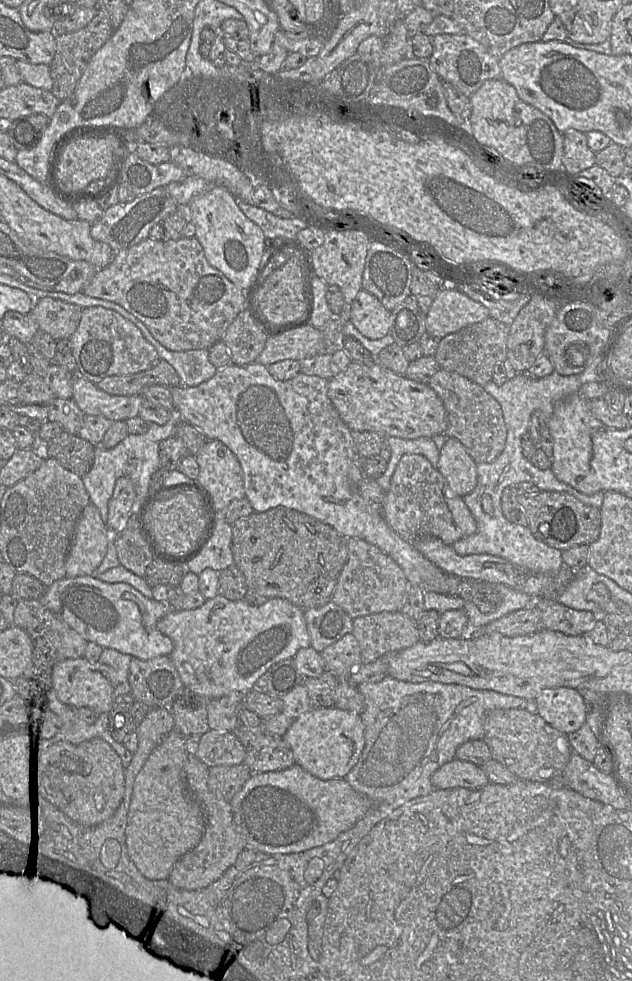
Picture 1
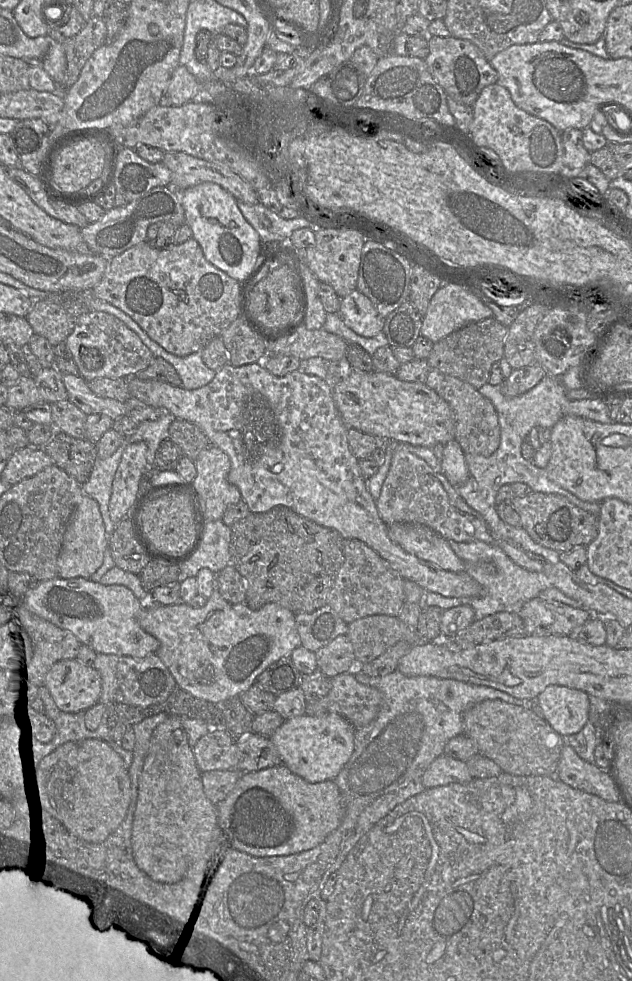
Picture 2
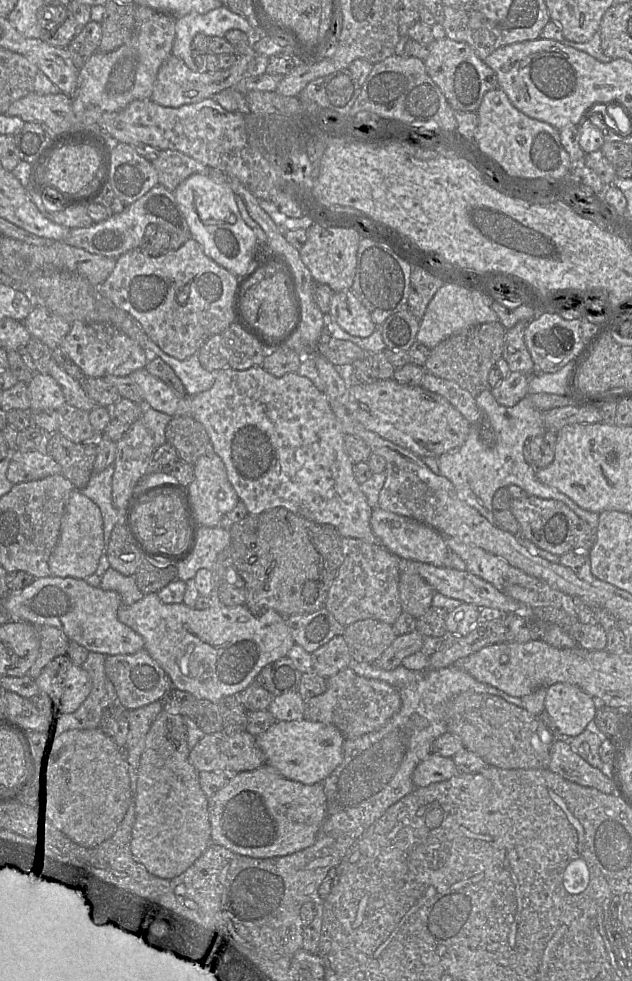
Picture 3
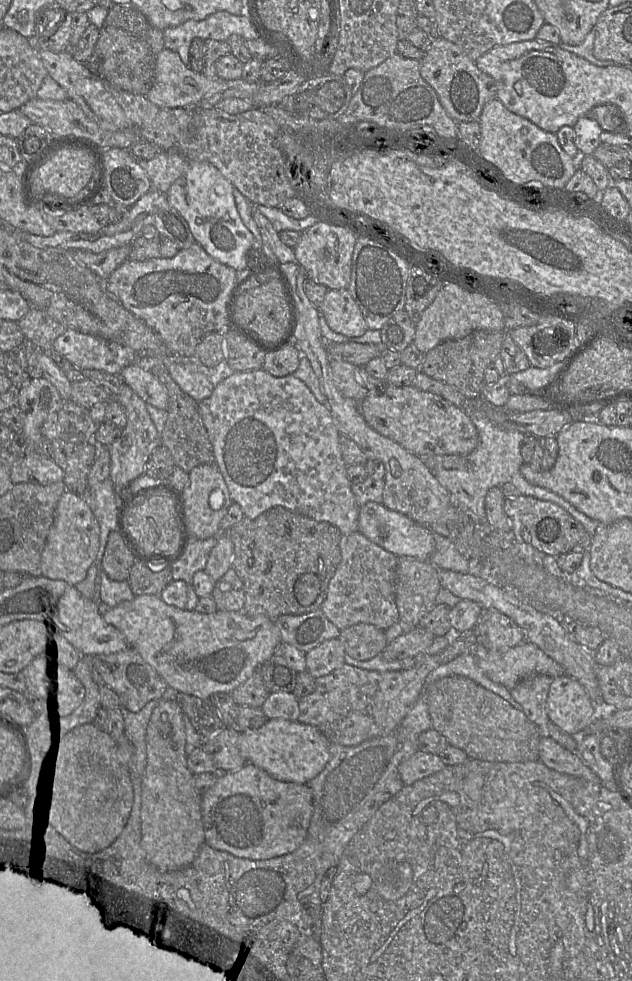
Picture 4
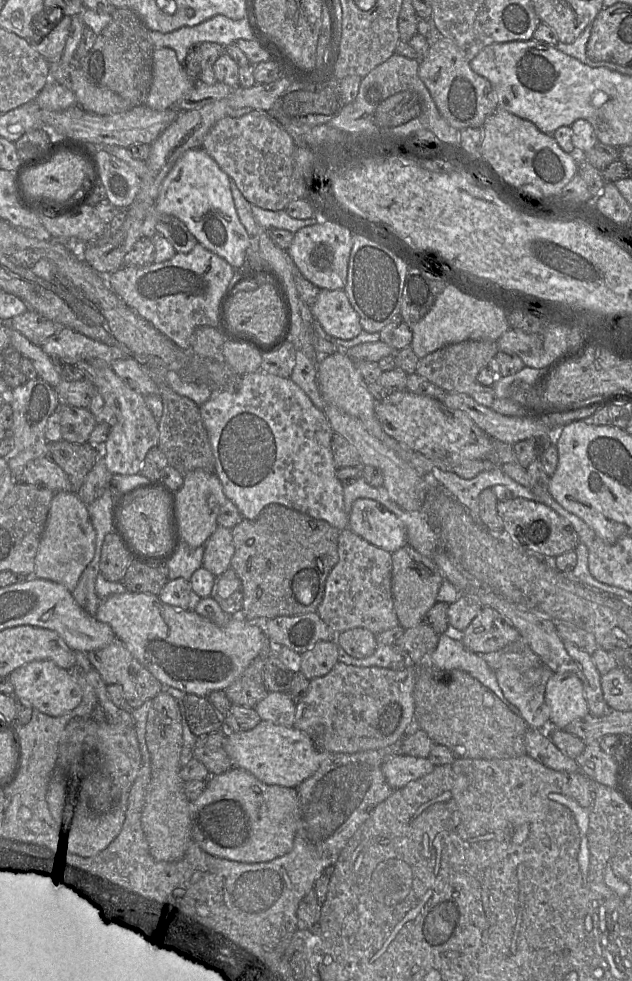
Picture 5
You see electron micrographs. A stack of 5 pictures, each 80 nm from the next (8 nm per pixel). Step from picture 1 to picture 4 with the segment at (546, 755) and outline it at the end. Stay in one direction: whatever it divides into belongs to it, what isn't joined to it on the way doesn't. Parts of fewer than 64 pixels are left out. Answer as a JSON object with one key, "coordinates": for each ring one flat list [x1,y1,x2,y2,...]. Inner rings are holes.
{"coordinates":[[458,675,442,678,440,680,437,680,435,682,432,682,430,684,425,685,425,688,423,690,423,698,424,698,425,702,427,703,427,705,428,705,428,710,429,710,429,714,430,714,430,718,431,718,431,722,432,722,432,729,434,729,437,732,439,732,440,734,442,734,447,739,447,741,448,741,450,746,454,746,454,747,462,749,469,756,470,759,478,759,478,760,481,760,481,761,489,761,489,762,527,762,527,761,539,761,539,743,540,743,540,739,542,737,549,737,549,736,541,735,540,729,533,722,531,722,527,718,527,716,523,713,523,711,520,711,520,710,517,710,517,709,513,708,503,698,501,698,500,696,494,694,493,692,483,688,482,686,480,686,477,683,475,683,471,679,463,677,463,676,458,676]]}

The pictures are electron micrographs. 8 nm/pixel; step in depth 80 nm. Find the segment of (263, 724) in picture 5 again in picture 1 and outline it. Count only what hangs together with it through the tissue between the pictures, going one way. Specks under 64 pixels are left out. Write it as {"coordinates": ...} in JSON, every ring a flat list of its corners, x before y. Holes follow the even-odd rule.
{"coordinates":[[313,707,293,720,282,736,290,747,295,764,321,780,344,778,358,762,365,746,361,716,336,707]]}

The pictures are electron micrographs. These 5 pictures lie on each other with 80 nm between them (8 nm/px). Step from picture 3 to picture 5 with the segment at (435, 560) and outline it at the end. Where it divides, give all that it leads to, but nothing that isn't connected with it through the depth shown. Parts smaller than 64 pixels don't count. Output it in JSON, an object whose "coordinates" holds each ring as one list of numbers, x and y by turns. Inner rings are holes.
{"coordinates":[[359,498,354,501,348,514,348,528,370,544,389,553,408,544,401,521,372,499]]}

